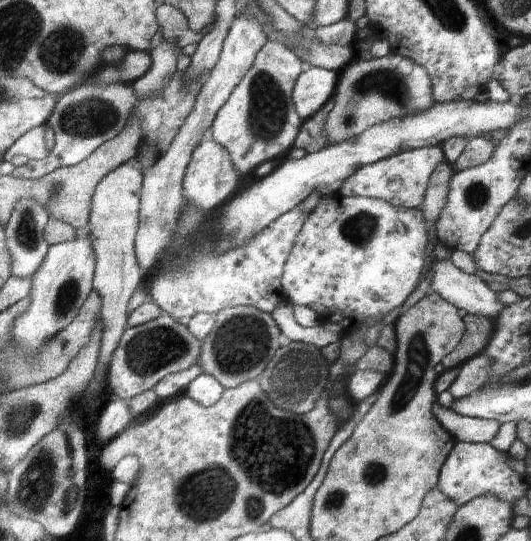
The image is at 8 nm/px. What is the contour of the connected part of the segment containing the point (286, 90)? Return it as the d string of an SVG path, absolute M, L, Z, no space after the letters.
M268 40L259 49L251 69L217 113L211 137L216 143L227 147L234 166L244 179L253 176L255 169L265 162L281 157L292 149L303 123L296 111L293 93L305 68L295 52L274 40Z

